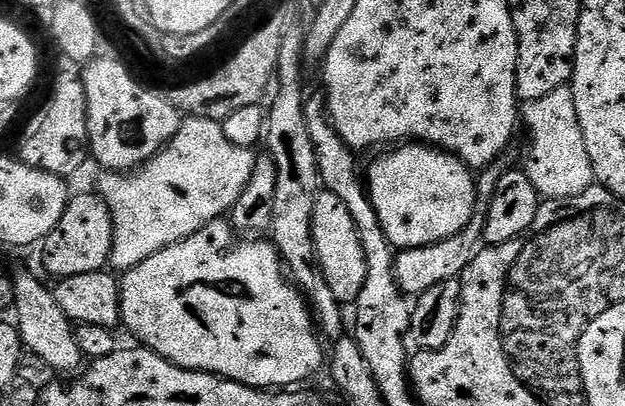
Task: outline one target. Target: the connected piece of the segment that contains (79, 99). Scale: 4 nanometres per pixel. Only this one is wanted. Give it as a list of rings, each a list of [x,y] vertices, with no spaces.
[[[65,74],[53,86],[49,99],[34,112],[21,134],[20,161],[26,162],[31,168],[39,168],[43,172],[51,172],[66,180],[72,179],[72,174],[77,174],[84,164],[85,158],[90,157],[89,133],[87,132],[87,92],[85,83],[80,77],[73,74]]]

